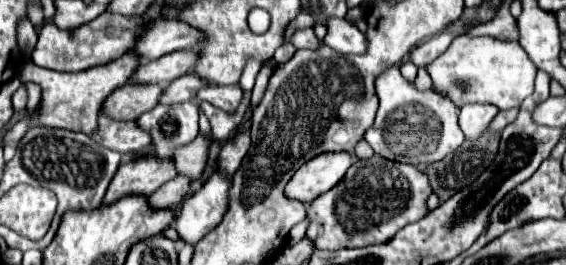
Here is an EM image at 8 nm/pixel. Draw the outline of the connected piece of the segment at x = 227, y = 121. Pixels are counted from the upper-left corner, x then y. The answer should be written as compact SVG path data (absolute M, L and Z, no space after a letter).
M246 92L246 94L244 94L244 100L242 100L242 104L240 104L240 108L238 108L238 114L234 114L234 116L228 116L226 112L222 112L222 110L218 110L218 108L212 108L208 102L200 102L202 112L204 112L206 118L210 120L214 140L220 140L220 142L222 142L222 140L226 140L226 138L230 136L230 132L240 124L242 116L244 116L244 112L246 112L248 102L250 102L250 94Z

